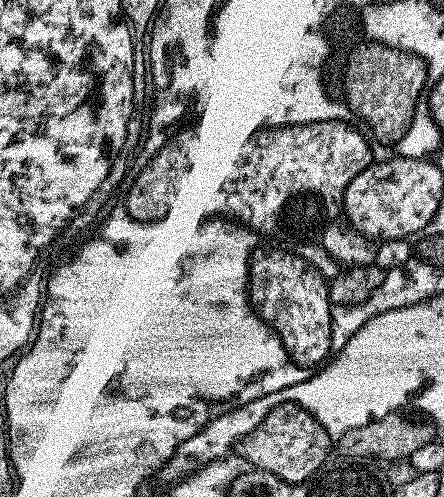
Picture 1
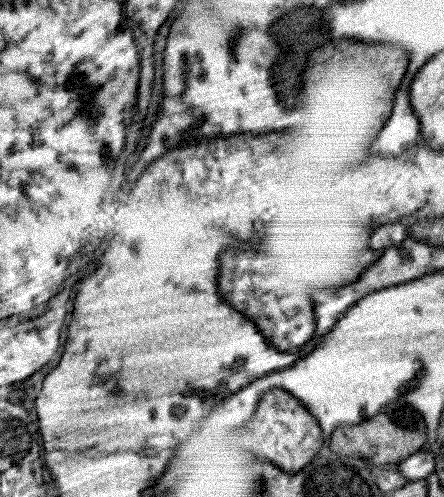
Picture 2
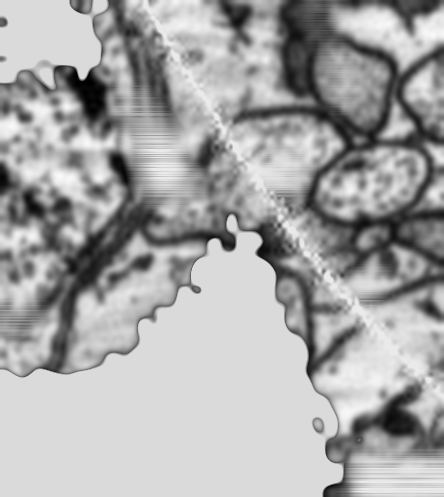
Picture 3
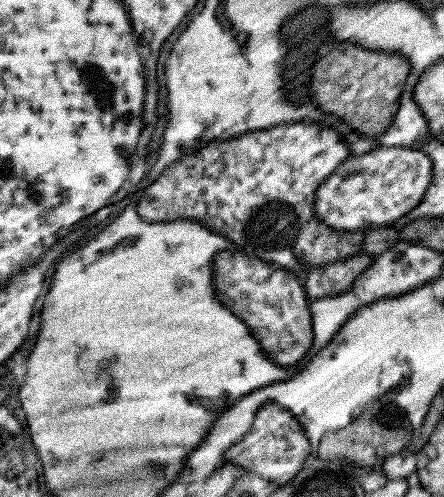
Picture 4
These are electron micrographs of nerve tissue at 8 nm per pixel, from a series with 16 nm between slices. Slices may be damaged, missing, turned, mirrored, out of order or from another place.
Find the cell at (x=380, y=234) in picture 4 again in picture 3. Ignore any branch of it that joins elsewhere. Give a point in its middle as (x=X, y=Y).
(x=371, y=236)

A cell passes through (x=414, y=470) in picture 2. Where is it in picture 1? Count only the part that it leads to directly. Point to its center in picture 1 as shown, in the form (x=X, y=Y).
(x=430, y=458)

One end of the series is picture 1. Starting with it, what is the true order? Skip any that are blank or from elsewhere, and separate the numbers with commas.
1, 2, 3, 4

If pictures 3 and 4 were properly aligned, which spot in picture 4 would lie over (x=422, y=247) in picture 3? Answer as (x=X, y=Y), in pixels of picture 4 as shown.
(x=431, y=246)

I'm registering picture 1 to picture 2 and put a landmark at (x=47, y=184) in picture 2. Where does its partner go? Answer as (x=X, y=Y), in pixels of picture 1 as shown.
(x=38, y=176)

